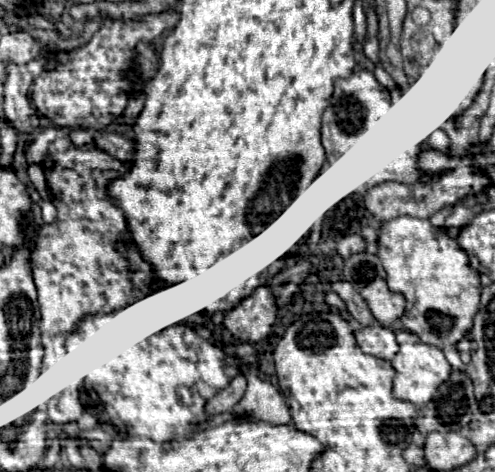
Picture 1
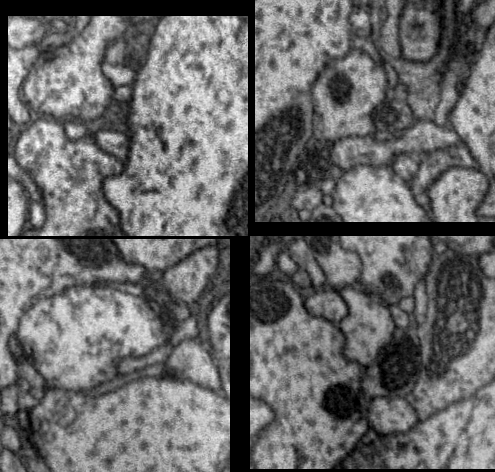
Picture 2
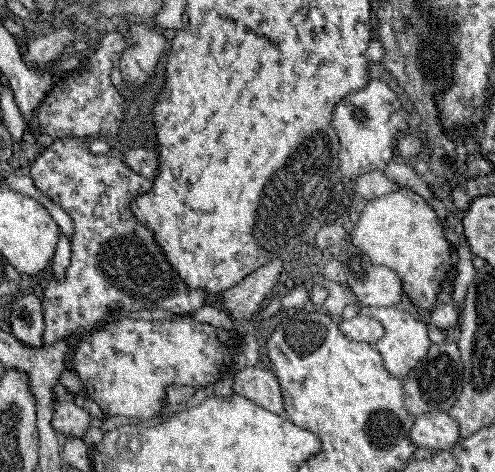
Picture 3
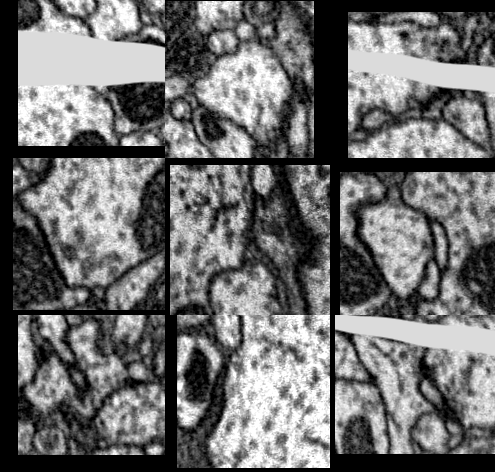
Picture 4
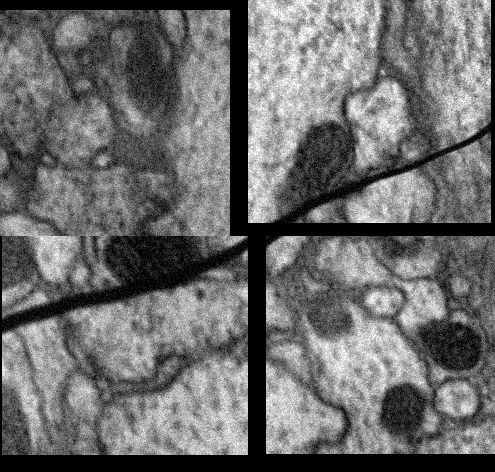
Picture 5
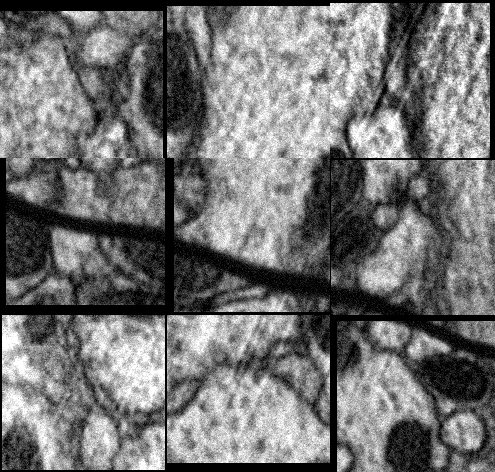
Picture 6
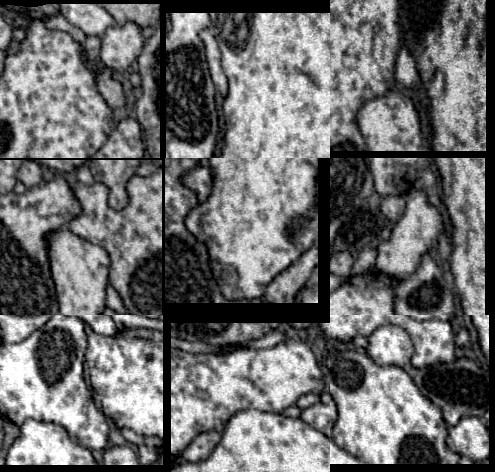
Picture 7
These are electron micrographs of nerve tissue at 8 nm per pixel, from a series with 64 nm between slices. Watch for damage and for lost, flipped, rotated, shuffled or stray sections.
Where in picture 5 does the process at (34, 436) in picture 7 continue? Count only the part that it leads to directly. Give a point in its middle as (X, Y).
(11, 407)

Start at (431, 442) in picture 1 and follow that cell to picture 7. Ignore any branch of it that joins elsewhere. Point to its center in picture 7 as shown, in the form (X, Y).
(470, 438)

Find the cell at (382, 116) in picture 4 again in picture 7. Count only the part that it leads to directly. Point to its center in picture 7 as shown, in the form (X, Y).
(201, 448)

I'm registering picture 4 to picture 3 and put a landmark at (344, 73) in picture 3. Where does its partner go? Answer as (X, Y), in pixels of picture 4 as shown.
(223, 250)

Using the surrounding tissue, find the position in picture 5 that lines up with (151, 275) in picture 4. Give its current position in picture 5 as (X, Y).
(298, 242)

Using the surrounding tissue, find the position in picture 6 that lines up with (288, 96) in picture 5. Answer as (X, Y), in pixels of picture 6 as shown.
(298, 126)

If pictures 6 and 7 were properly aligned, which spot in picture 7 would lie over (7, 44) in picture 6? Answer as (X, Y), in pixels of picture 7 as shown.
(17, 49)

